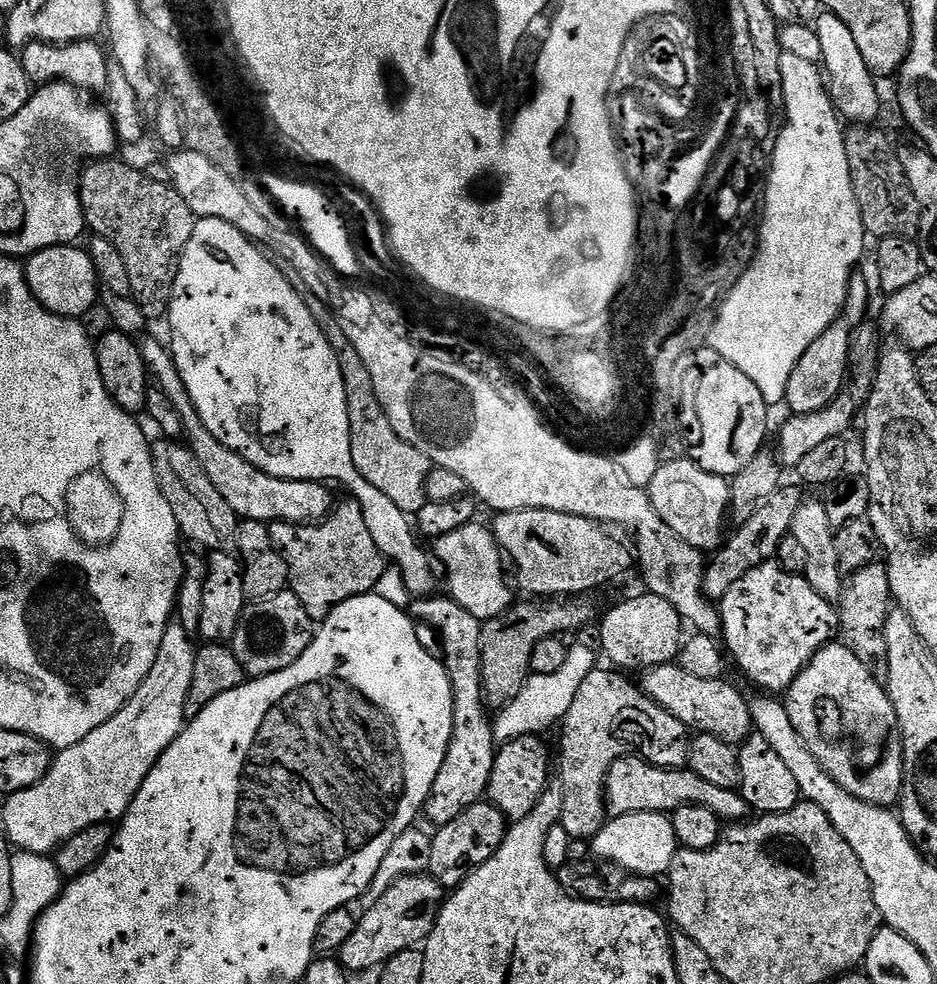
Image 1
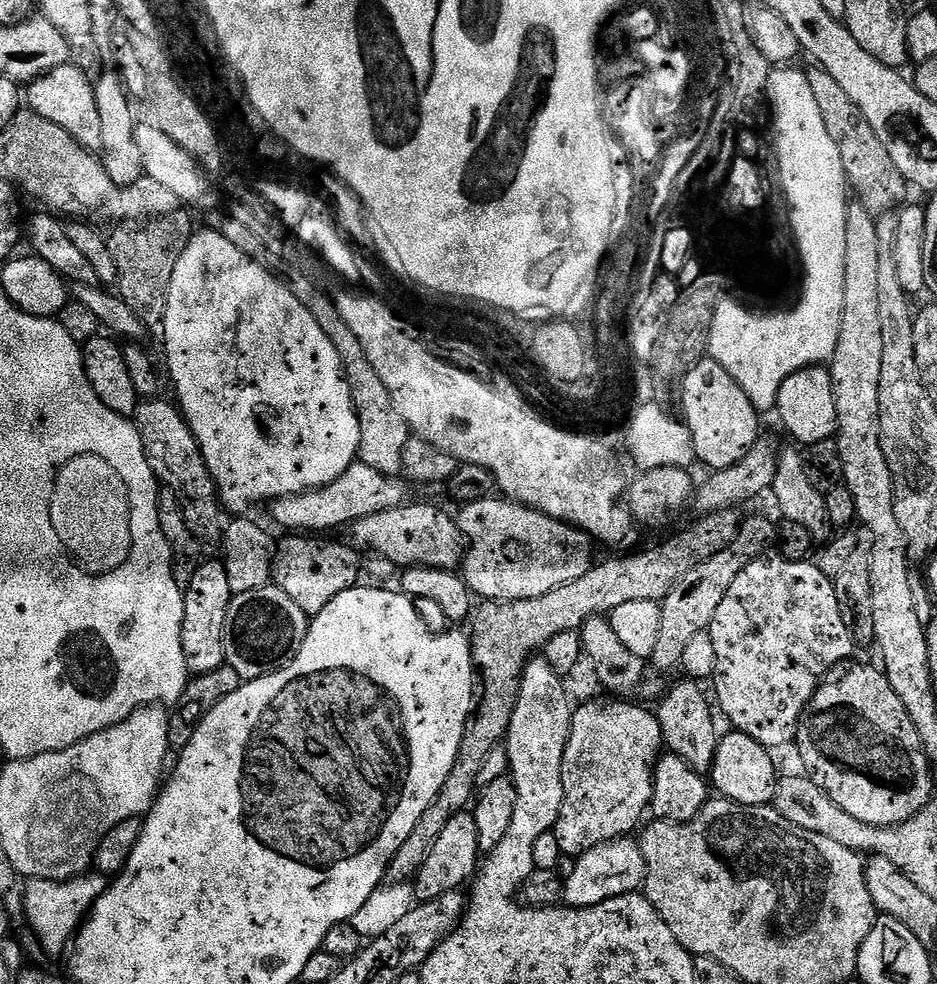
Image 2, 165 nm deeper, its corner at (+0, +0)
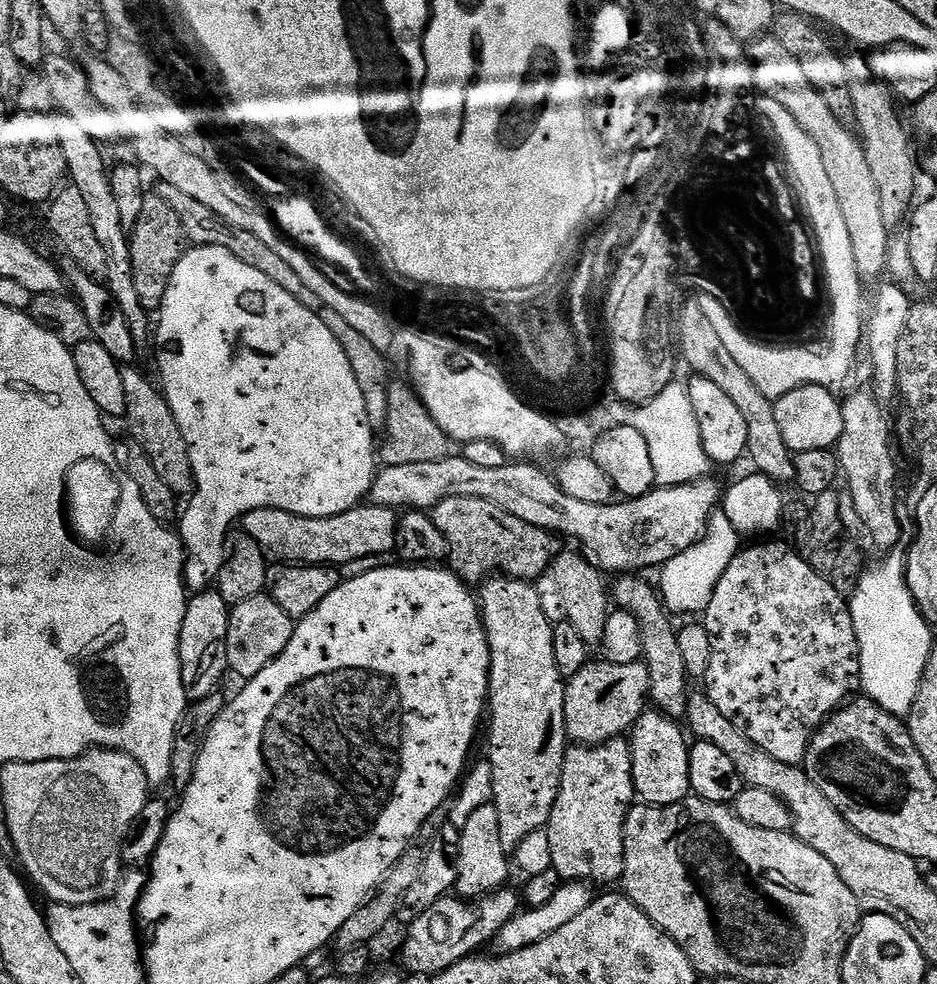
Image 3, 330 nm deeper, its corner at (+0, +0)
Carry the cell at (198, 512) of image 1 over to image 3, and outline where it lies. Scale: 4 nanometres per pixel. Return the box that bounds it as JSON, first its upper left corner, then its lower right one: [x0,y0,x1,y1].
[121,365,194,496]

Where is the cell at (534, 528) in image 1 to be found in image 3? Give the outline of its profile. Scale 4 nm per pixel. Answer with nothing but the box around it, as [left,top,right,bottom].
[430,496,558,586]

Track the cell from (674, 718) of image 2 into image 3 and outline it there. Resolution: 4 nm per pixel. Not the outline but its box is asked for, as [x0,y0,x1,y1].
[610,574,690,718]

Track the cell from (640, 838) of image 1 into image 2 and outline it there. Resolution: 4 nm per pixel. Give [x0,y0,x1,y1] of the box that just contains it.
[563,838,646,908]

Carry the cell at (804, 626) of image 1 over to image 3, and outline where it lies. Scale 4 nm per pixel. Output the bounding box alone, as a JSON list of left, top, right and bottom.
[702,542,860,766]

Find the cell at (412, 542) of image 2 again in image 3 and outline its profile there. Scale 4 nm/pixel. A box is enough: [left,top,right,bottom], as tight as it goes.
[242,502,398,566]

